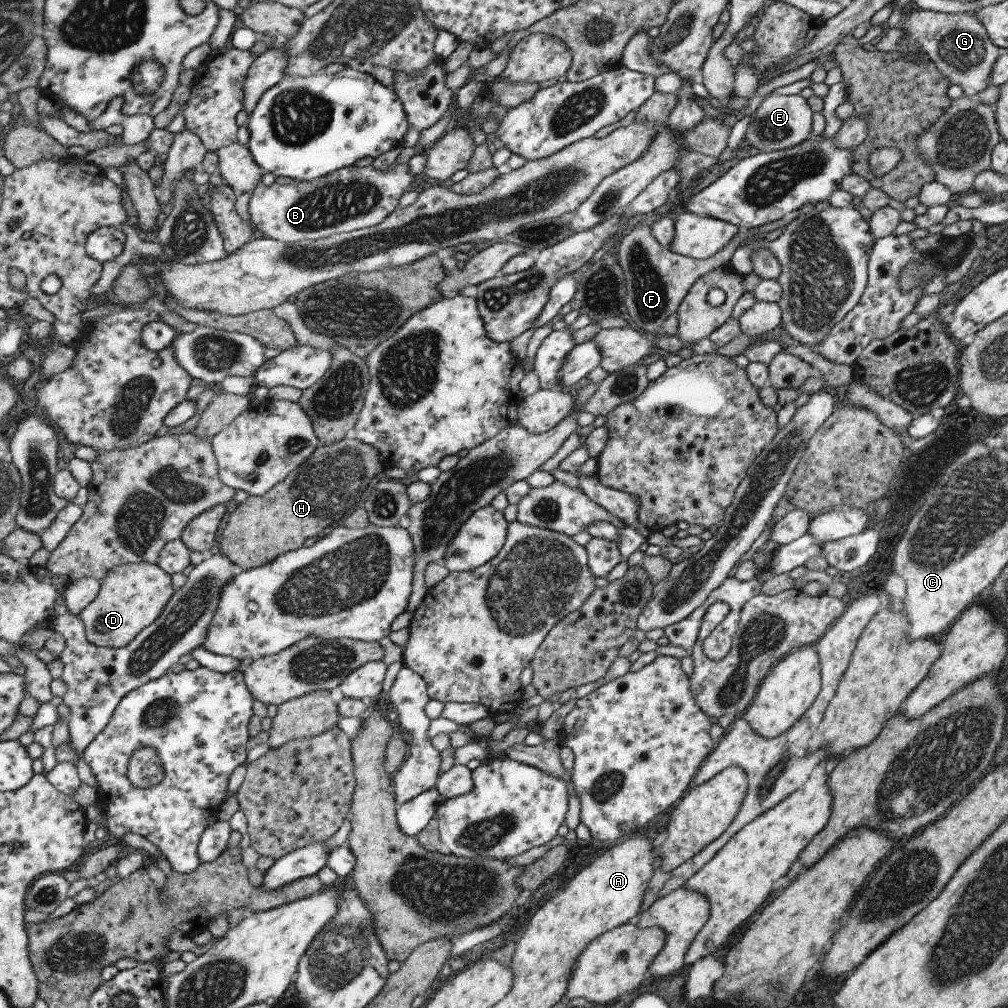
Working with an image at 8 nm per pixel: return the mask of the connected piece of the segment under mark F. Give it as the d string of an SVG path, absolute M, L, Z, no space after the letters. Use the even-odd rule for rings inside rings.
M650 226L633 227L623 236L617 244L617 260L626 284L624 305L626 306L629 320L636 326L635 330L641 333L661 332L661 324L665 318L669 318L678 309L689 287L703 273L725 266L729 263L733 251L750 236L748 231L739 229L733 238L714 252L709 258L695 260L672 253L669 249L661 246L651 235Z

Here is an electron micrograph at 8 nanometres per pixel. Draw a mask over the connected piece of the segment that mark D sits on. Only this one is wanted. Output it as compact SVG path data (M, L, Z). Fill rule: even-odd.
M142 562L115 567L107 576L104 576L97 598L80 614L86 626L86 637L100 647L126 647L163 614L176 591L171 575L167 574L158 564Z

